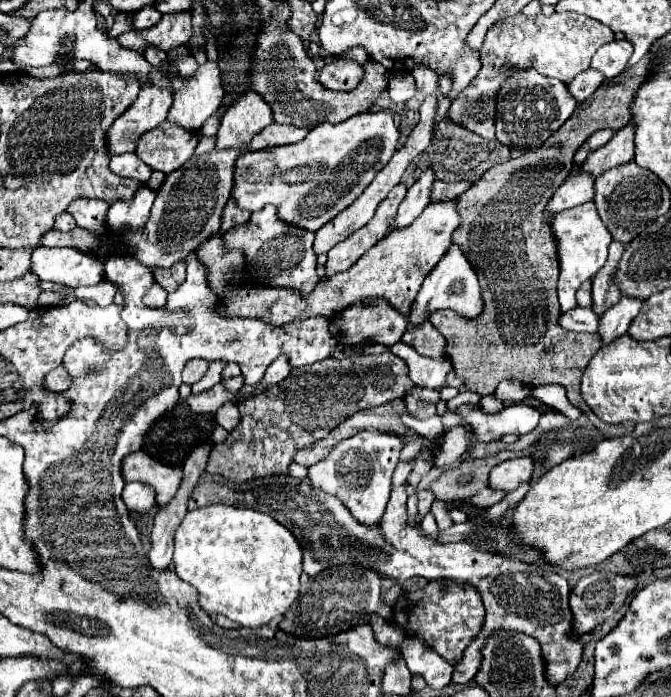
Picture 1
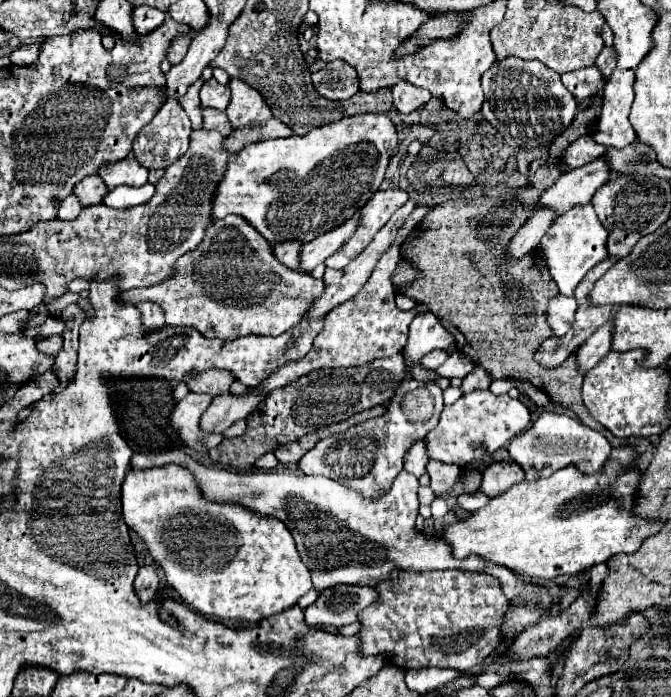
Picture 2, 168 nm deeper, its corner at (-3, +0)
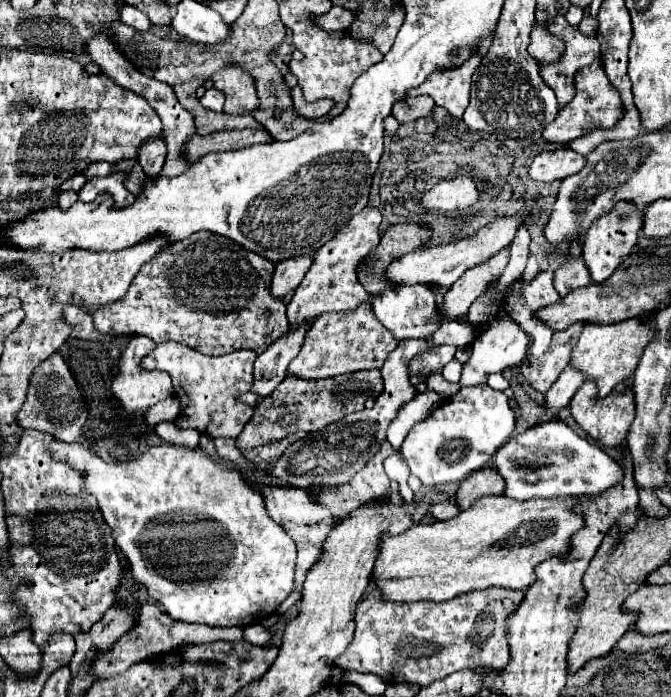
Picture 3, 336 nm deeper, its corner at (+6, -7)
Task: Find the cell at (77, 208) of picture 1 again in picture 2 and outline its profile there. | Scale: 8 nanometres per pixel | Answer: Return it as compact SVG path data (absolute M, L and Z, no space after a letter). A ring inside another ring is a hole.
M88 176L74 186L74 194L80 198L82 206L94 206L96 202L102 204L104 196L108 194L108 188L104 186L100 176Z

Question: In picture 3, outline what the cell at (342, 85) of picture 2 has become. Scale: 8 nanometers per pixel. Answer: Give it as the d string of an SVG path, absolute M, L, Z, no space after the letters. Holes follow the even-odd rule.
M295 87L291 91L291 97L293 97L293 109L299 117L305 117L305 119L319 119L323 115L329 113L329 109L333 107L333 101L331 99L321 99L321 101L315 101L315 103L307 103L303 99L303 93L299 87Z

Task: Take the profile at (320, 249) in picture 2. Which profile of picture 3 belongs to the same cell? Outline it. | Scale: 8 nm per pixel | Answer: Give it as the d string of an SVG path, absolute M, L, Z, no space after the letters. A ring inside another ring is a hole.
M297 257L291 261L277 263L271 281L271 295L279 299L289 295L301 283L309 267L311 267L311 257Z

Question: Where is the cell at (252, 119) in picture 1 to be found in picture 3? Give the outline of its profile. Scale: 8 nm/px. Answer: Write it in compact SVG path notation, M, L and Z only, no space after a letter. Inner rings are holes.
M231 63L213 73L211 79L215 83L215 89L227 95L227 103L223 109L225 113L251 113L259 105L259 99L255 95L255 81L243 69L243 65Z

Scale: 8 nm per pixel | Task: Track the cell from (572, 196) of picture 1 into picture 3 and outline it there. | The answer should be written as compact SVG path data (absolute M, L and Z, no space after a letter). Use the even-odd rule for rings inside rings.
M505 247L493 259L489 259L485 265L467 269L455 281L455 285L449 287L449 291L443 297L441 309L439 309L441 321L443 321L443 317L455 321L455 319L467 315L469 305L487 289L487 285L495 277L499 277L503 273L503 269L505 269L505 265L509 261L509 251L511 251L511 247Z

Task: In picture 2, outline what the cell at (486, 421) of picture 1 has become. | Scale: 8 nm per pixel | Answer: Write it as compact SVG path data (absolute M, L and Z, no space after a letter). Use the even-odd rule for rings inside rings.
M490 390L472 392L472 394L462 396L454 404L444 406L438 426L426 434L428 456L432 460L442 460L442 462L448 462L448 464L458 464L460 468L476 466L480 462L486 462L500 446L506 444L506 440L522 434L528 426L530 426L530 410L520 400L514 400L508 394L506 396L494 396Z

